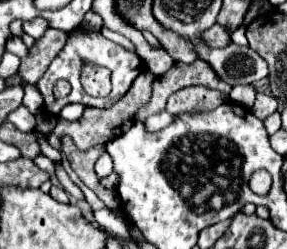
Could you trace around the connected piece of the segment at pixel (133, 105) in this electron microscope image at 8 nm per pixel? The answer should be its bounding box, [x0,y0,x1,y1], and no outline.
[52,71,156,151]

